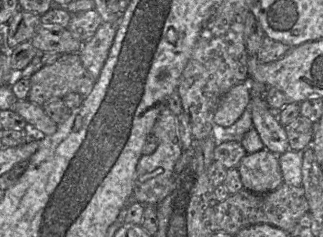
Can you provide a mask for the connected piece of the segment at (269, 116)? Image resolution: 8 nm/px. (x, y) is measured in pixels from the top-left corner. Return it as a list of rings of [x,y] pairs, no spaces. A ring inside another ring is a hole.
[[[252,97],[249,108],[251,109],[253,127],[259,133],[265,148],[277,156],[289,150],[284,126],[279,122],[277,113],[269,107],[265,97]]]

